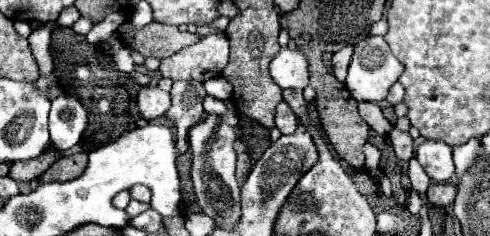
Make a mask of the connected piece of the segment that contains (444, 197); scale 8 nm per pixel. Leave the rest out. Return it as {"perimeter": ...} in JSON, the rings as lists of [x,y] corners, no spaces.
{"perimeter":[[[432,183],[426,195],[428,195],[430,205],[434,205],[434,207],[446,207],[456,197],[456,185],[450,185],[450,183]]]}

